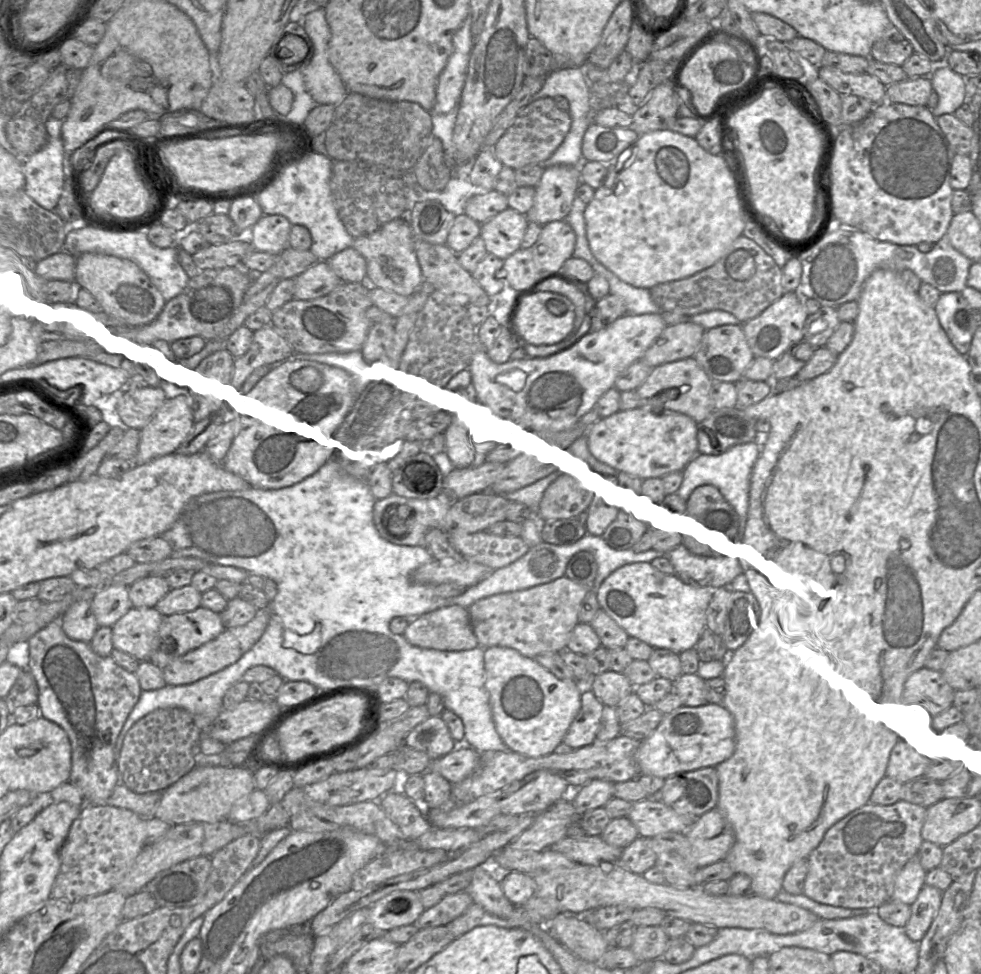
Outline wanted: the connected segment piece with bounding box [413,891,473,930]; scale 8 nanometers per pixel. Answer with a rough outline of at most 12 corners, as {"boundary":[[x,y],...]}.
{"boundary":[[467,891],[446,894],[425,909],[418,930],[445,926],[463,914],[473,899]]}

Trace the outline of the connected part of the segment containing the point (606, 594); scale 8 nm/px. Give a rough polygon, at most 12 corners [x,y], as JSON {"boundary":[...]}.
{"boundary":[[648,561],[597,589],[629,636],[676,653],[696,648],[712,586]]}

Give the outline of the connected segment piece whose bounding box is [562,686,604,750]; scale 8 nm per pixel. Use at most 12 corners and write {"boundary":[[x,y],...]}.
{"boundary":[[584,686],[580,711],[563,739],[573,750],[596,740],[602,702]]}

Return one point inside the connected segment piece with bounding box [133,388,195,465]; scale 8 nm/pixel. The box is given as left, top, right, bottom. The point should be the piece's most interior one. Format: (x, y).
(168, 428)

